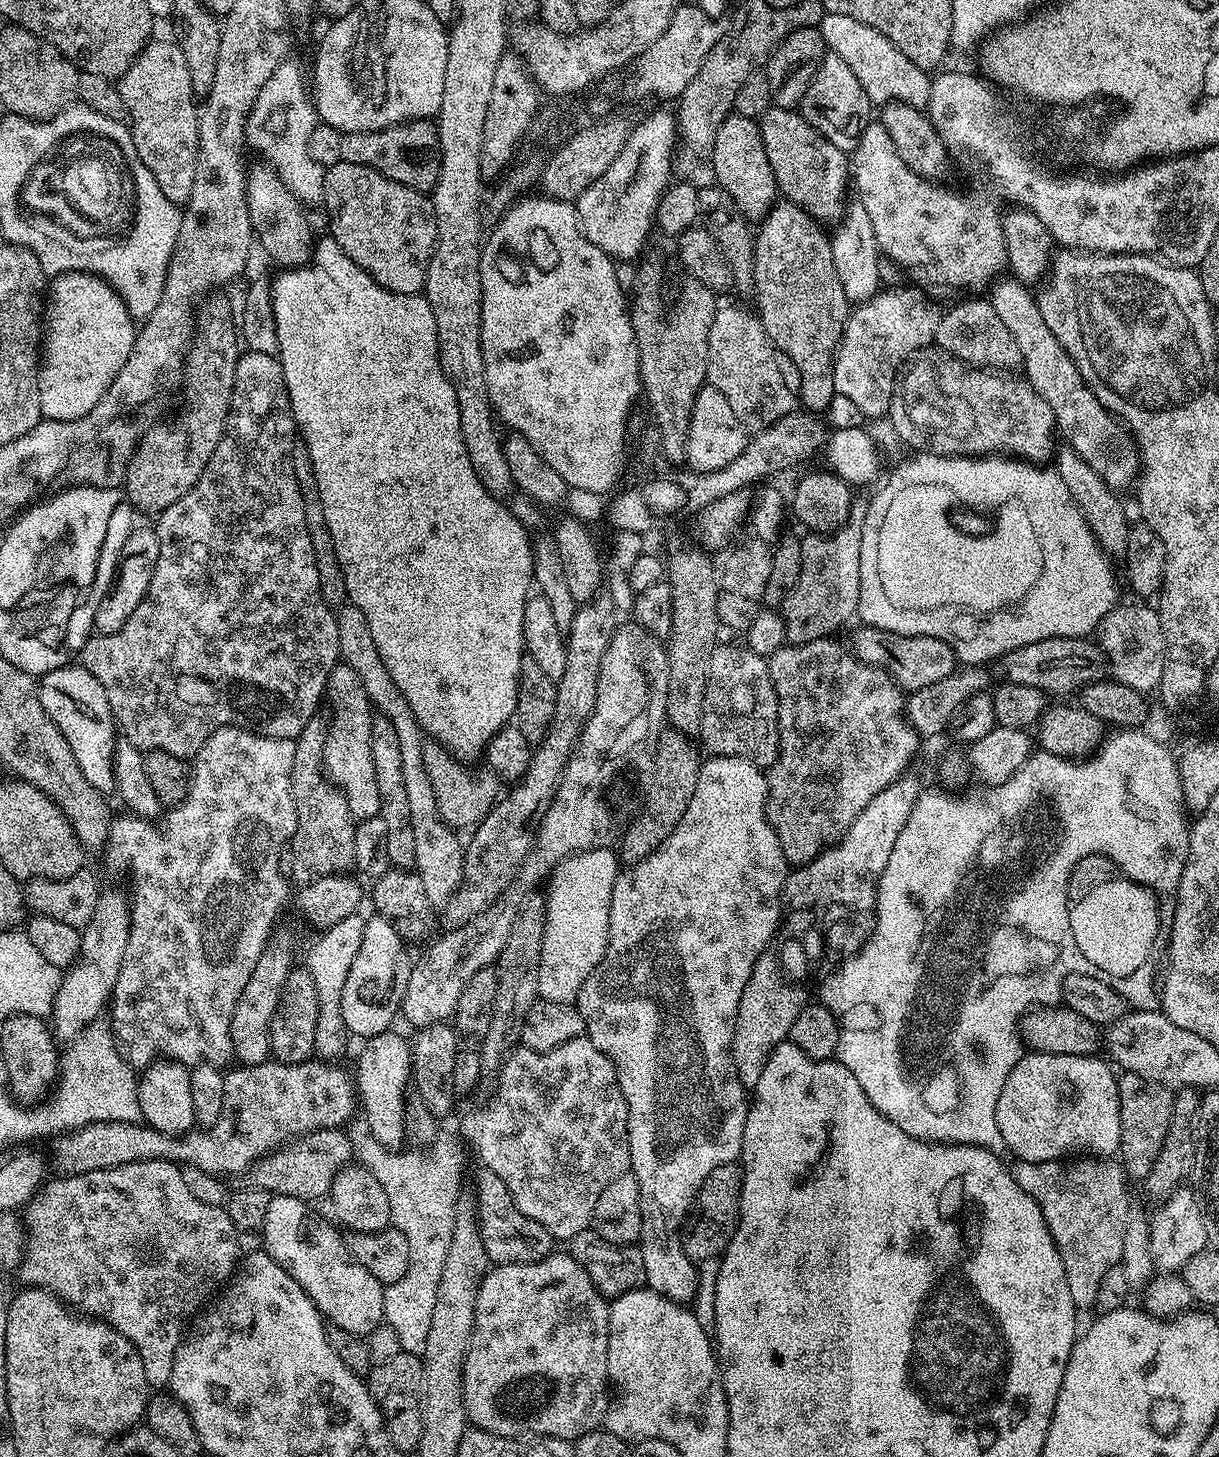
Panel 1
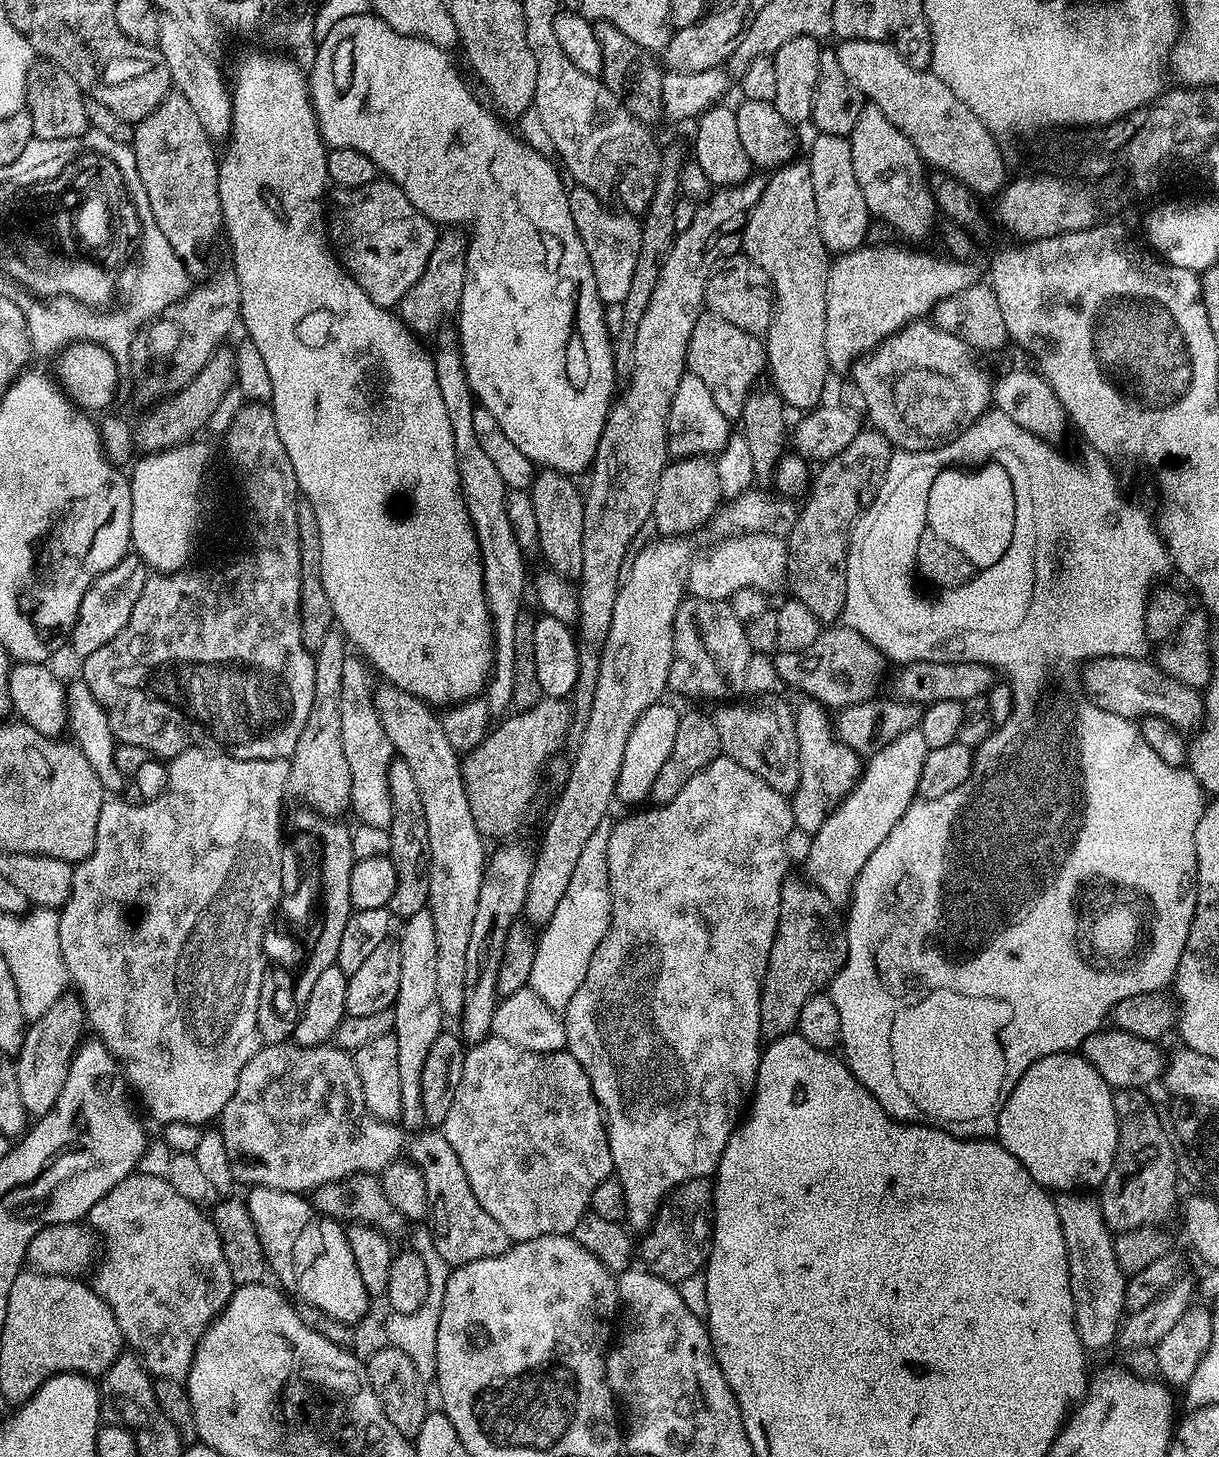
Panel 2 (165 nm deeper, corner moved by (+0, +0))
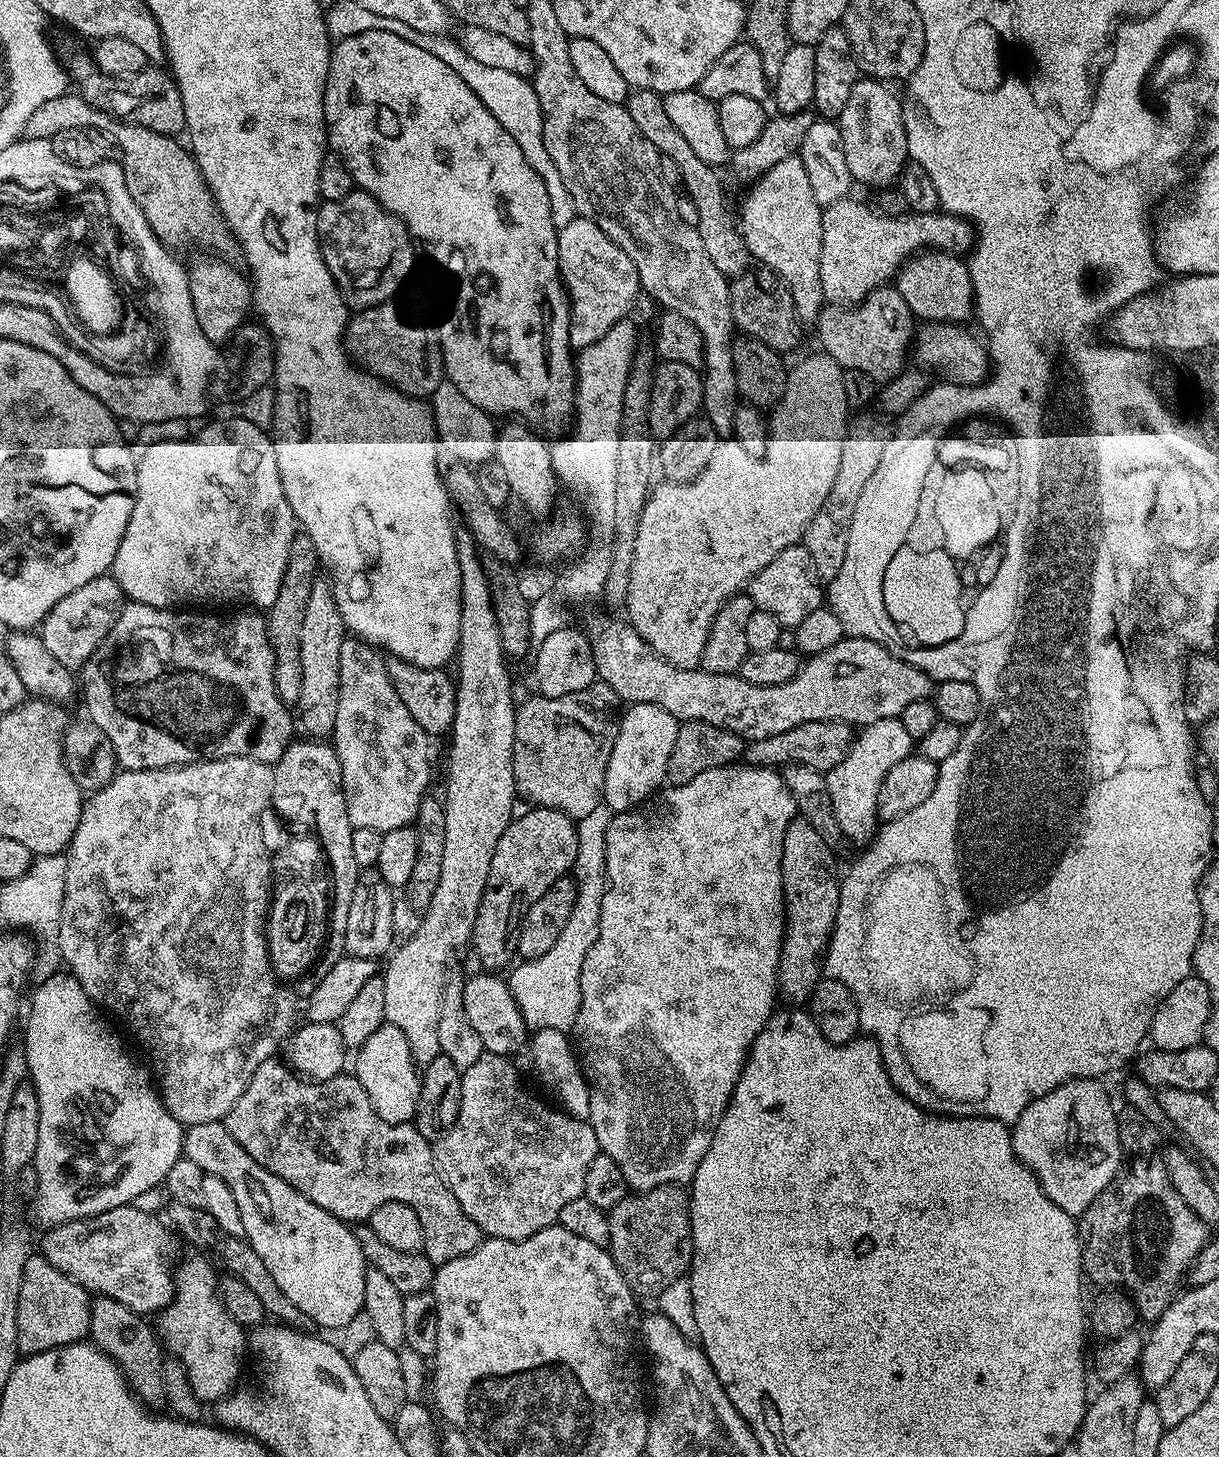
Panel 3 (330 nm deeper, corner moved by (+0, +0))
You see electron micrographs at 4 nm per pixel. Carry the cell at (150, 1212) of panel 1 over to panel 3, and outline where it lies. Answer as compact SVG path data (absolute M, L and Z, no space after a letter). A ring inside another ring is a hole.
M192 1254L189 1260L179 1261L174 1276L172 1301L155 1317L154 1327L160 1343L176 1359L182 1362L194 1386L194 1394L205 1405L215 1405L229 1396L237 1387L240 1367L244 1364L244 1329L226 1310L220 1301L218 1272L212 1269L207 1255Z

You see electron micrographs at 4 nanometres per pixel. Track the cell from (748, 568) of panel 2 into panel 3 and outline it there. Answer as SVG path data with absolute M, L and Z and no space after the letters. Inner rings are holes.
M803 543L782 550L782 554L778 554L770 566L766 566L749 582L746 592L752 597L753 605L774 617L781 629L795 629L802 618L807 618L809 614L814 614L814 610L822 607L822 588L812 571L810 554Z

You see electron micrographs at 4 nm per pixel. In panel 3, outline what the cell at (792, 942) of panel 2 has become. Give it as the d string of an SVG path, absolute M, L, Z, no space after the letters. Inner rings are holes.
M794 818L782 838L782 886L784 887L784 945L780 948L780 975L778 992L781 997L789 1000L789 1005L803 1005L810 998L816 983L822 978L824 953L828 950L828 942L832 938L832 927L836 925L836 911L840 901L841 877L836 876L836 860L834 849L822 842L822 834L810 826L802 818Z

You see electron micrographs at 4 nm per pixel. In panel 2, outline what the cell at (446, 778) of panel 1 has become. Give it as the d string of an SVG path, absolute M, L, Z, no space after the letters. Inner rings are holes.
M542 698L534 706L505 715L501 719L505 720L463 757L466 798L470 802L470 814L474 814L474 826L478 826L481 836L493 836L496 842L515 837L512 835L519 830L524 815L531 810L540 792L540 775L548 759L550 764L564 744L572 716L574 708L567 699Z

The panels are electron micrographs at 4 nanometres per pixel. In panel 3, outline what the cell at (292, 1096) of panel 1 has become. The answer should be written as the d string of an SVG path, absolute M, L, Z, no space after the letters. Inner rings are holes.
M283 1059L267 1060L258 1066L258 1070L254 1070L254 1078L250 1078L246 1090L242 1090L242 1098L234 1102L222 1123L230 1130L234 1142L242 1146L242 1150L246 1150L258 1166L282 1178L282 1182L294 1186L298 1194L310 1198L310 1202L322 1206L322 1210L337 1216L339 1220L367 1221L378 1206L390 1202L410 1206L414 1214L418 1214L418 1222L422 1222L423 1254L430 1258L433 1266L462 1258L462 1254L470 1254L480 1245L480 1227L464 1213L458 1198L454 1198L448 1189L447 1182L436 1167L433 1145L418 1134L415 1123L382 1122L374 1106L370 1106L370 1098L366 1098L366 1090L362 1090L355 1075L341 1074L329 1080L313 1082L293 1072Z

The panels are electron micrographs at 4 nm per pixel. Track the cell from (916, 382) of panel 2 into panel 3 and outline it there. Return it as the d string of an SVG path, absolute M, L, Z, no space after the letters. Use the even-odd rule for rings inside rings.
M885 286L874 289L855 306L825 307L818 327L823 355L834 358L843 369L862 370L862 374L870 374L872 380L887 382L892 379L894 370L905 367L904 359L907 356L909 359L918 324L910 306L906 306L906 298L898 294L896 287Z

